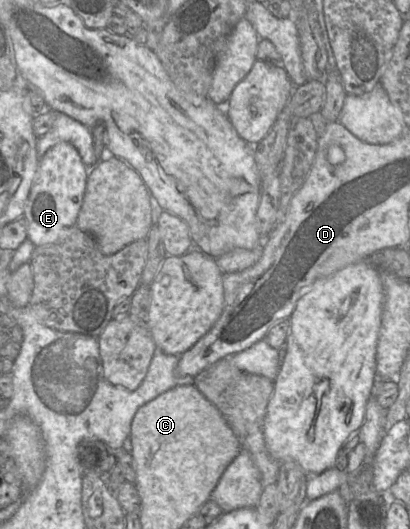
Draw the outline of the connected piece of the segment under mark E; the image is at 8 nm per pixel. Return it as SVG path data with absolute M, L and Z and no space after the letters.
M68 142L55 144L39 159L23 215L28 223L27 238L35 246L54 243L76 226L89 169L76 148Z

